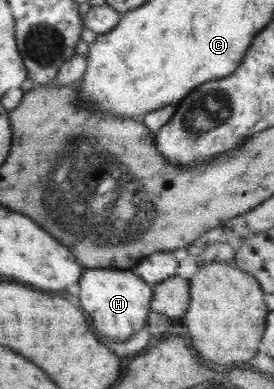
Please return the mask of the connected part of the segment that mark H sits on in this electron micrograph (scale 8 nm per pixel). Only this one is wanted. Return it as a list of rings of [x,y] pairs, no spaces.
[[[86,270],[80,278],[80,302],[82,308],[92,316],[94,326],[114,342],[125,342],[138,330],[147,326],[150,301],[154,287],[144,282],[131,270]]]

